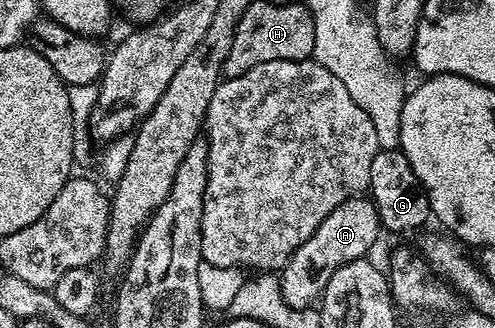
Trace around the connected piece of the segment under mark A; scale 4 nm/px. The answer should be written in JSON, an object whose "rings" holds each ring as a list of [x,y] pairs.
{"rings":[[[354,196],[348,198],[315,232],[309,239],[289,257],[286,266],[279,271],[282,296],[292,307],[298,310],[312,307],[314,303],[324,294],[331,276],[343,264],[354,262],[366,257],[369,249],[377,242],[377,233],[382,233],[383,227],[377,215],[377,205],[373,203],[372,197]]]}

